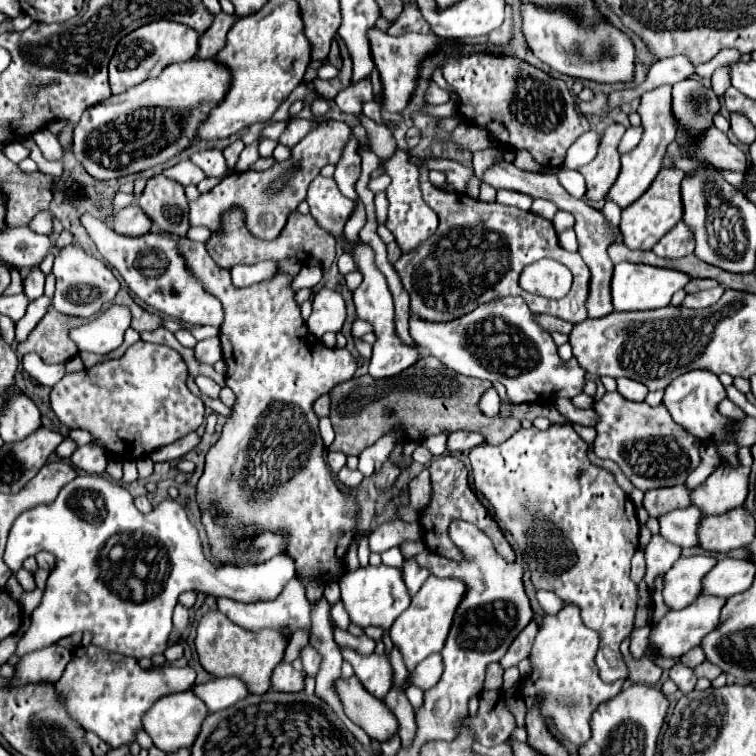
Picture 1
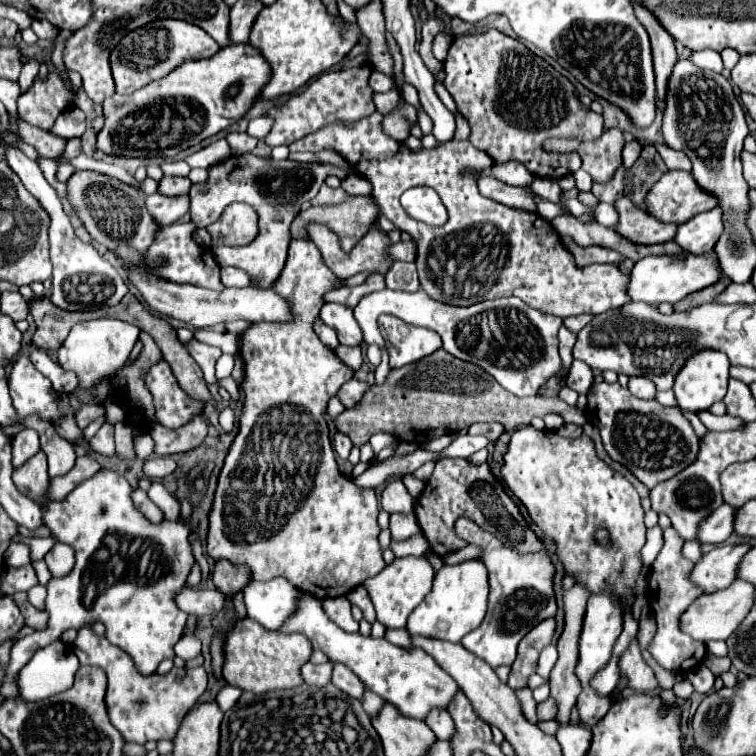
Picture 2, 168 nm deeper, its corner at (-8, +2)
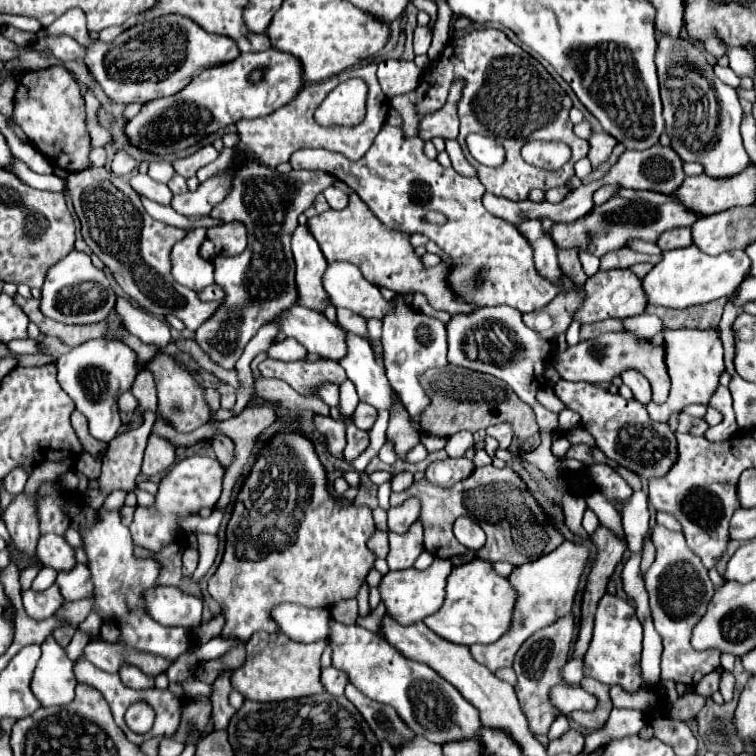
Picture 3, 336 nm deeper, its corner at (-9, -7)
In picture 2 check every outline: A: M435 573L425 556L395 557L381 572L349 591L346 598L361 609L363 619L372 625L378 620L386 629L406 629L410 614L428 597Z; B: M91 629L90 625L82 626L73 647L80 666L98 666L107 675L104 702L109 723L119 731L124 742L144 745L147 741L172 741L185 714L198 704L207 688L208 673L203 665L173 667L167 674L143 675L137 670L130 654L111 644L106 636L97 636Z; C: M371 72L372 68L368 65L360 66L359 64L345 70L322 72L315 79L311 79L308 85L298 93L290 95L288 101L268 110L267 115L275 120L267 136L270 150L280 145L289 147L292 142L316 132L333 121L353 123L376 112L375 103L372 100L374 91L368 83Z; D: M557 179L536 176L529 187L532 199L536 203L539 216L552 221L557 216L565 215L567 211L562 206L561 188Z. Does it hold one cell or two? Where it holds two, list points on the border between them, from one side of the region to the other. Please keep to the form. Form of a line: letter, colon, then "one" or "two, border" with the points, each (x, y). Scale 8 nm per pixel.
A: two, border (362, 584), (374, 607), (376, 619)
B: one
C: one
D: two, border (532, 193), (539, 194), (561, 206)

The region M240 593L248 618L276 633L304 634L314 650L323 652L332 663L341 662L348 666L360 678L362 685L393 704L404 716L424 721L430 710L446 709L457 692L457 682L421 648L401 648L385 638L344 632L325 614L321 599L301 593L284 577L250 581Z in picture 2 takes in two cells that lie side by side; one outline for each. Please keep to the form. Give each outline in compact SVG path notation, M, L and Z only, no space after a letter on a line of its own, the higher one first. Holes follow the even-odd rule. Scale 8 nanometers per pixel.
M275 577L268 581L250 581L240 593L247 617L277 631L296 609L299 591L286 578Z
M299 591L296 609L276 633L304 634L314 650L323 652L332 663L341 662L348 666L360 678L362 685L381 696L385 702L393 704L404 716L424 721L430 710L446 709L455 696L458 685L435 662L435 658L421 648L401 648L385 638L376 639L371 635L344 632L329 619L321 604L321 599Z

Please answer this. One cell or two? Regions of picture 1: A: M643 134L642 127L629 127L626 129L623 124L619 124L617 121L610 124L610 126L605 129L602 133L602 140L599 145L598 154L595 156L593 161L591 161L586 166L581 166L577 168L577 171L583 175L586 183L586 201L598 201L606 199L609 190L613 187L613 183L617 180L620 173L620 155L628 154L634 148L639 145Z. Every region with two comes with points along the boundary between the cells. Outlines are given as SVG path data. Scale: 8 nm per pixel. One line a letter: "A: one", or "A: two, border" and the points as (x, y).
A: two, border (626, 129), (617, 145), (617, 151), (620, 154)

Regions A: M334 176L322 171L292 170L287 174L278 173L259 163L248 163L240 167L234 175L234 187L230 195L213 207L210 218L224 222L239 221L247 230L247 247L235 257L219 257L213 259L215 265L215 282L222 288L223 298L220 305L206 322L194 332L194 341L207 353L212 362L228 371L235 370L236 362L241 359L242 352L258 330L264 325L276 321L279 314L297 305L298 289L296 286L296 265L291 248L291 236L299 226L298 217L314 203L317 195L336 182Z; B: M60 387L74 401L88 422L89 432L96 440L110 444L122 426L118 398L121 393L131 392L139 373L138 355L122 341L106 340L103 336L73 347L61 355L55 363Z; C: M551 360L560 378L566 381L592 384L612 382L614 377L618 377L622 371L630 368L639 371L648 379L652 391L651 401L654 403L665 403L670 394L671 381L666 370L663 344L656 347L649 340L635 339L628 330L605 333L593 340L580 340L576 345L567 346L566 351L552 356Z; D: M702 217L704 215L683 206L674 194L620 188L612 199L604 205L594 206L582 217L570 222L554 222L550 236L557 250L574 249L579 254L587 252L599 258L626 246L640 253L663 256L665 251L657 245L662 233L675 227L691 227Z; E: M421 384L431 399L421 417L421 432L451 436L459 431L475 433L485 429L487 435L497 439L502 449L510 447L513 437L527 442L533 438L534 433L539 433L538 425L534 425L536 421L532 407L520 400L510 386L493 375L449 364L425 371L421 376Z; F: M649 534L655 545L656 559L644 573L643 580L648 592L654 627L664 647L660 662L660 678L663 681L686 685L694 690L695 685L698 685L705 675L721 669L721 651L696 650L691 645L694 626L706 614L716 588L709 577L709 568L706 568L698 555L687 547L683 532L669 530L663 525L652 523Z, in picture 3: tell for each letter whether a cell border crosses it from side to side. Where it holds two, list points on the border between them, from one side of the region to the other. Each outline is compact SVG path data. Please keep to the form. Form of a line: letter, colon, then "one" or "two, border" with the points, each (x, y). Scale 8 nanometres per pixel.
A: one
B: one
C: one
D: two, border (656, 244), (646, 240), (632, 239), (626, 245)
E: two, border (485, 429), (488, 426), (507, 421), (515, 436)
F: one

